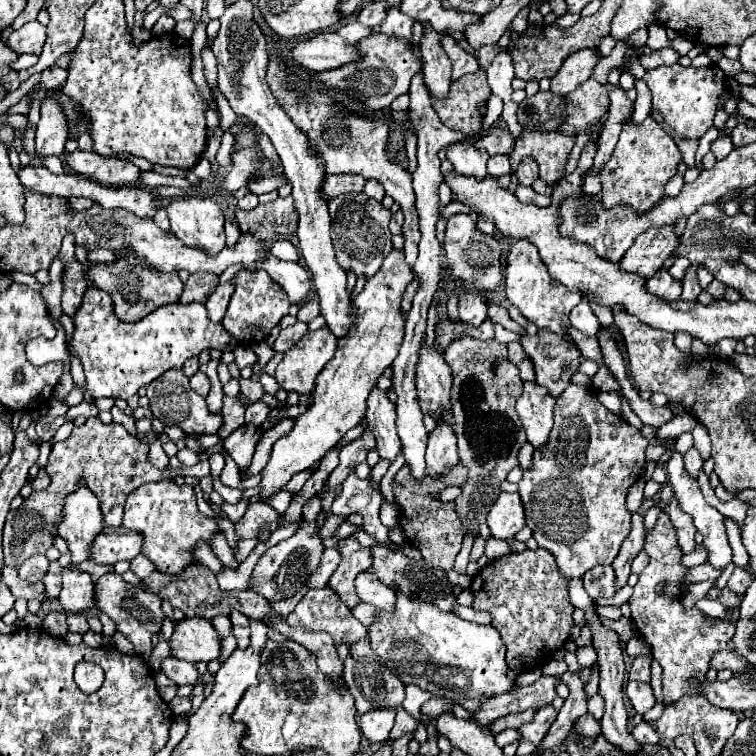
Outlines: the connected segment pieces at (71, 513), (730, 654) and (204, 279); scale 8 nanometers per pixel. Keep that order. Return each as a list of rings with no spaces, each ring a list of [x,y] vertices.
[[[80,481],[74,493],[66,497],[64,517],[58,525],[58,533],[66,539],[72,551],[72,563],[88,559],[90,541],[102,531],[104,521],[100,515],[100,503],[96,495]]]
[[[720,651],[720,653],[714,653],[712,661],[710,661],[710,669],[732,669],[732,671],[740,671],[746,667],[746,659],[736,655],[734,651]]]
[[[192,273],[184,283],[184,293],[180,303],[206,303],[210,293],[218,285],[218,275],[214,273]]]

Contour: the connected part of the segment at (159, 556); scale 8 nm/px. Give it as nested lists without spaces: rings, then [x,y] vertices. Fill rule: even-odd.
[[[152,481],[134,489],[124,505],[124,527],[142,535],[142,555],[146,555],[158,571],[176,575],[186,565],[194,563],[192,549],[198,539],[210,539],[218,531],[214,519],[202,515],[196,507],[196,493],[188,485],[176,485],[176,481]]]

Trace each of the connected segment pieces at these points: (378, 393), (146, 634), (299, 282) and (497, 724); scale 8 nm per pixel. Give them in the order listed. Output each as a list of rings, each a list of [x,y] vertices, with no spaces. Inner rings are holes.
[[[378,385],[372,387],[372,393],[368,395],[366,421],[366,431],[372,429],[380,457],[394,461],[394,457],[400,453],[400,437],[396,433],[396,409],[386,391],[382,391]]]
[[[110,571],[96,581],[94,599],[96,599],[98,609],[104,611],[116,623],[116,629],[134,645],[136,655],[140,655],[144,661],[148,661],[152,655],[150,637],[152,637],[152,633],[156,633],[160,629],[160,623],[164,619],[164,613],[160,609],[162,599],[142,587],[134,587],[134,585],[126,583],[122,579],[122,575],[118,575],[116,571]]]
[[[268,255],[258,265],[258,269],[264,269],[288,293],[288,299],[292,303],[300,305],[308,299],[312,281],[308,271],[298,261],[280,261],[274,255]]]
[[[528,709],[528,711],[524,711],[524,713],[510,713],[508,717],[502,717],[500,721],[498,721],[498,719],[494,721],[494,725],[492,725],[492,733],[504,731],[504,729],[508,729],[508,727],[518,729],[520,725],[524,725],[524,723],[532,721],[532,719],[534,719],[534,715],[536,715],[536,711],[534,711],[534,709]]]

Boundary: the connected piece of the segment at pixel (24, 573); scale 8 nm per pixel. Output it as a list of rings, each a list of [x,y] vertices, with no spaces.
[[[32,555],[18,569],[20,579],[30,581],[30,583],[42,581],[42,577],[44,577],[46,571],[48,571],[48,559],[46,559],[46,555]]]

